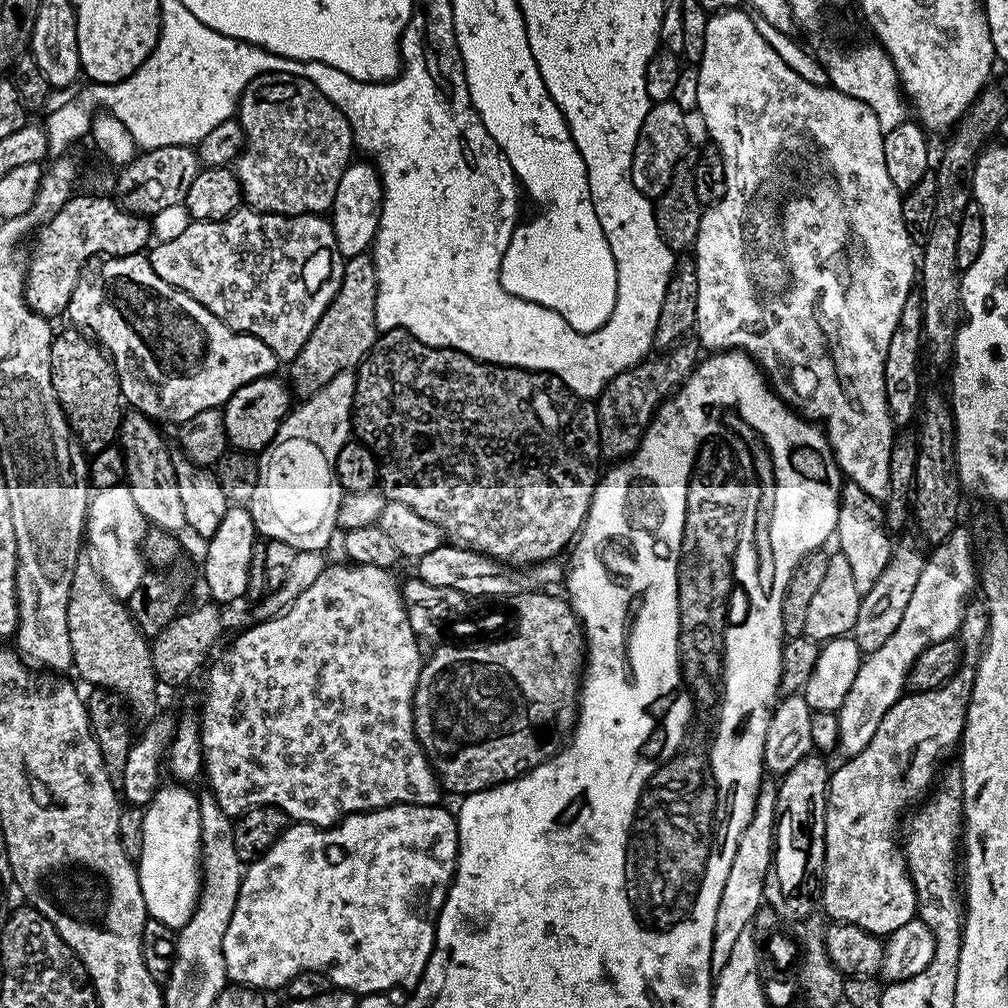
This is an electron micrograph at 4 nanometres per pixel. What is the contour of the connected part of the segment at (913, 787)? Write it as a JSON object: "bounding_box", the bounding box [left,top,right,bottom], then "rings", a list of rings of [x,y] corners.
{"bounding_box":[822,598,988,938],"rings":[[[972,598],[964,605],[958,639],[960,665],[956,673],[940,688],[902,695],[900,700],[894,702],[890,710],[887,710],[874,733],[874,738],[870,738],[870,746],[866,746],[866,750],[862,750],[856,756],[847,757],[843,761],[845,764],[837,772],[835,769],[828,777],[828,801],[824,819],[826,830],[822,911],[829,921],[853,924],[870,934],[887,938],[894,930],[906,926],[906,922],[917,919],[916,891],[908,873],[904,853],[898,847],[898,829],[905,815],[904,807],[912,803],[915,805],[933,787],[938,769],[941,767],[940,759],[952,747],[953,751],[961,743],[964,735],[964,723],[968,717],[968,703],[974,690],[974,678],[980,665],[980,655],[984,653],[984,644],[988,640],[988,606],[983,599]]]}

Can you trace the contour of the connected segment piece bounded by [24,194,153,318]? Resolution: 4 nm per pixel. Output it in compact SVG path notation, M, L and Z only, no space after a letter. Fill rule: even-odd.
M73 195L72 199L62 206L62 210L58 210L46 223L39 225L34 236L36 245L33 246L32 252L30 248L30 255L27 257L28 270L24 278L24 297L29 306L45 318L63 317L67 313L68 303L74 294L74 286L82 279L83 272L80 271L91 256L96 256L99 252L105 252L103 255L108 258L135 256L143 253L149 247L148 240L153 239L149 221L145 217L127 212L116 203L115 199L107 195L83 195Z

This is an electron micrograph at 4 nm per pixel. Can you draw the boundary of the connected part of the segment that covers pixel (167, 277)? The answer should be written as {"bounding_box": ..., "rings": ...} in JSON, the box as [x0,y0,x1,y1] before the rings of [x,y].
{"bounding_box":[147,206,346,362],"rings":[[[247,206],[237,208],[234,215],[224,220],[190,222],[178,238],[159,242],[155,247],[147,257],[154,266],[154,274],[158,274],[162,282],[170,282],[170,286],[190,294],[194,302],[206,306],[206,310],[226,327],[266,342],[280,362],[291,362],[302,346],[306,346],[310,330],[318,326],[318,318],[322,318],[326,306],[330,306],[334,294],[338,294],[342,286],[346,259],[338,250],[332,222],[327,215],[283,216],[277,212],[257,212]]]}

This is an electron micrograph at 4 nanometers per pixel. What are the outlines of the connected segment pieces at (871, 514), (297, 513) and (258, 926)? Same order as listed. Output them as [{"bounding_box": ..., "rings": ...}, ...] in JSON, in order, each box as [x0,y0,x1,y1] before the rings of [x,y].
[{"bounding_box":[834,482,894,594],"rings":[[[848,482],[841,487],[840,505],[838,506],[838,522],[834,533],[835,543],[846,559],[850,561],[850,567],[854,574],[854,583],[858,585],[861,594],[870,590],[874,582],[886,570],[886,566],[892,557],[894,540],[891,540],[890,529],[884,522],[884,506],[879,500],[875,500],[862,486]]]},{"bounding_box":[246,370,355,552],"rings":[[[349,370],[330,378],[330,382],[326,382],[318,394],[307,397],[289,411],[287,418],[280,424],[278,434],[274,434],[263,452],[259,453],[258,487],[246,507],[254,518],[257,533],[265,541],[286,542],[294,546],[297,552],[324,552],[332,535],[337,535],[338,502],[342,502],[345,491],[336,477],[336,459],[338,450],[342,450],[342,446],[350,439],[355,393],[355,371]]]},{"bounding_box":[222,804,458,994],"rings":[[[392,804],[388,808],[377,808],[375,812],[355,812],[352,816],[346,816],[339,824],[331,828],[316,828],[312,824],[302,824],[299,822],[289,823],[274,842],[274,846],[270,846],[270,850],[266,850],[257,860],[251,861],[244,869],[244,881],[238,890],[238,902],[234,906],[234,914],[230,914],[230,926],[226,926],[226,938],[222,938],[222,954],[226,962],[226,970],[228,971],[228,979],[233,985],[243,986],[246,988],[255,988],[257,990],[265,990],[264,988],[280,988],[283,989],[298,974],[303,972],[324,972],[327,974],[329,981],[335,987],[345,988],[347,992],[357,994],[388,994],[391,988],[405,988],[411,990],[415,988],[417,982],[420,981],[421,974],[426,970],[426,962],[432,953],[432,947],[436,941],[436,925],[431,919],[427,920],[420,912],[412,909],[412,895],[420,896],[425,892],[428,895],[428,908],[432,914],[439,913],[440,907],[444,904],[444,895],[448,893],[448,887],[452,884],[452,878],[456,875],[456,855],[458,854],[458,830],[456,829],[455,815],[450,811],[447,812],[444,806],[433,806],[431,804]]]}]

